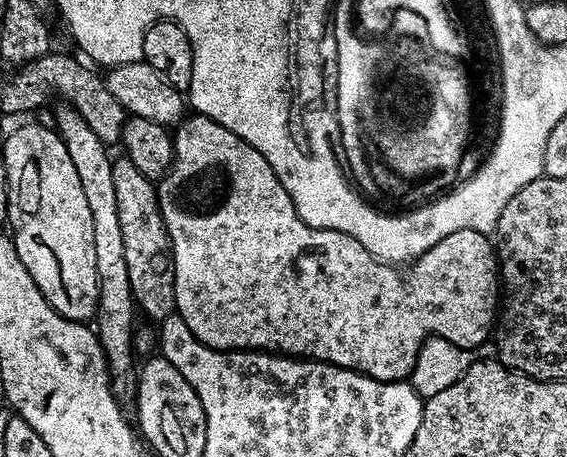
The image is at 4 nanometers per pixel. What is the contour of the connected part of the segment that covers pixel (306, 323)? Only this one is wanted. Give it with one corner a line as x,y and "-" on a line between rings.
200,114
186,115
176,125
173,137
173,164
166,170
156,185
157,201
161,203
161,213
165,219
165,229
169,231
169,243
173,249
173,269
175,270
175,302
176,315
187,322
191,334
200,344
208,348
222,350
256,350
258,352
275,352
283,356
296,356
310,360
324,360
325,363
338,368
351,368
376,380
408,381
413,375
413,367
417,361
419,350
430,338
449,340
456,348
474,350
485,339
490,339
499,315
499,261
495,244
486,233
475,230
459,230
455,234
447,234
431,250
427,250
408,265
409,276
404,276
392,263
378,260
372,256
368,247
356,236
348,236
346,232
330,228
316,228
305,224
297,213
295,202
291,202
291,194
279,182
275,170
243,138
239,138
231,130
227,130
219,122

